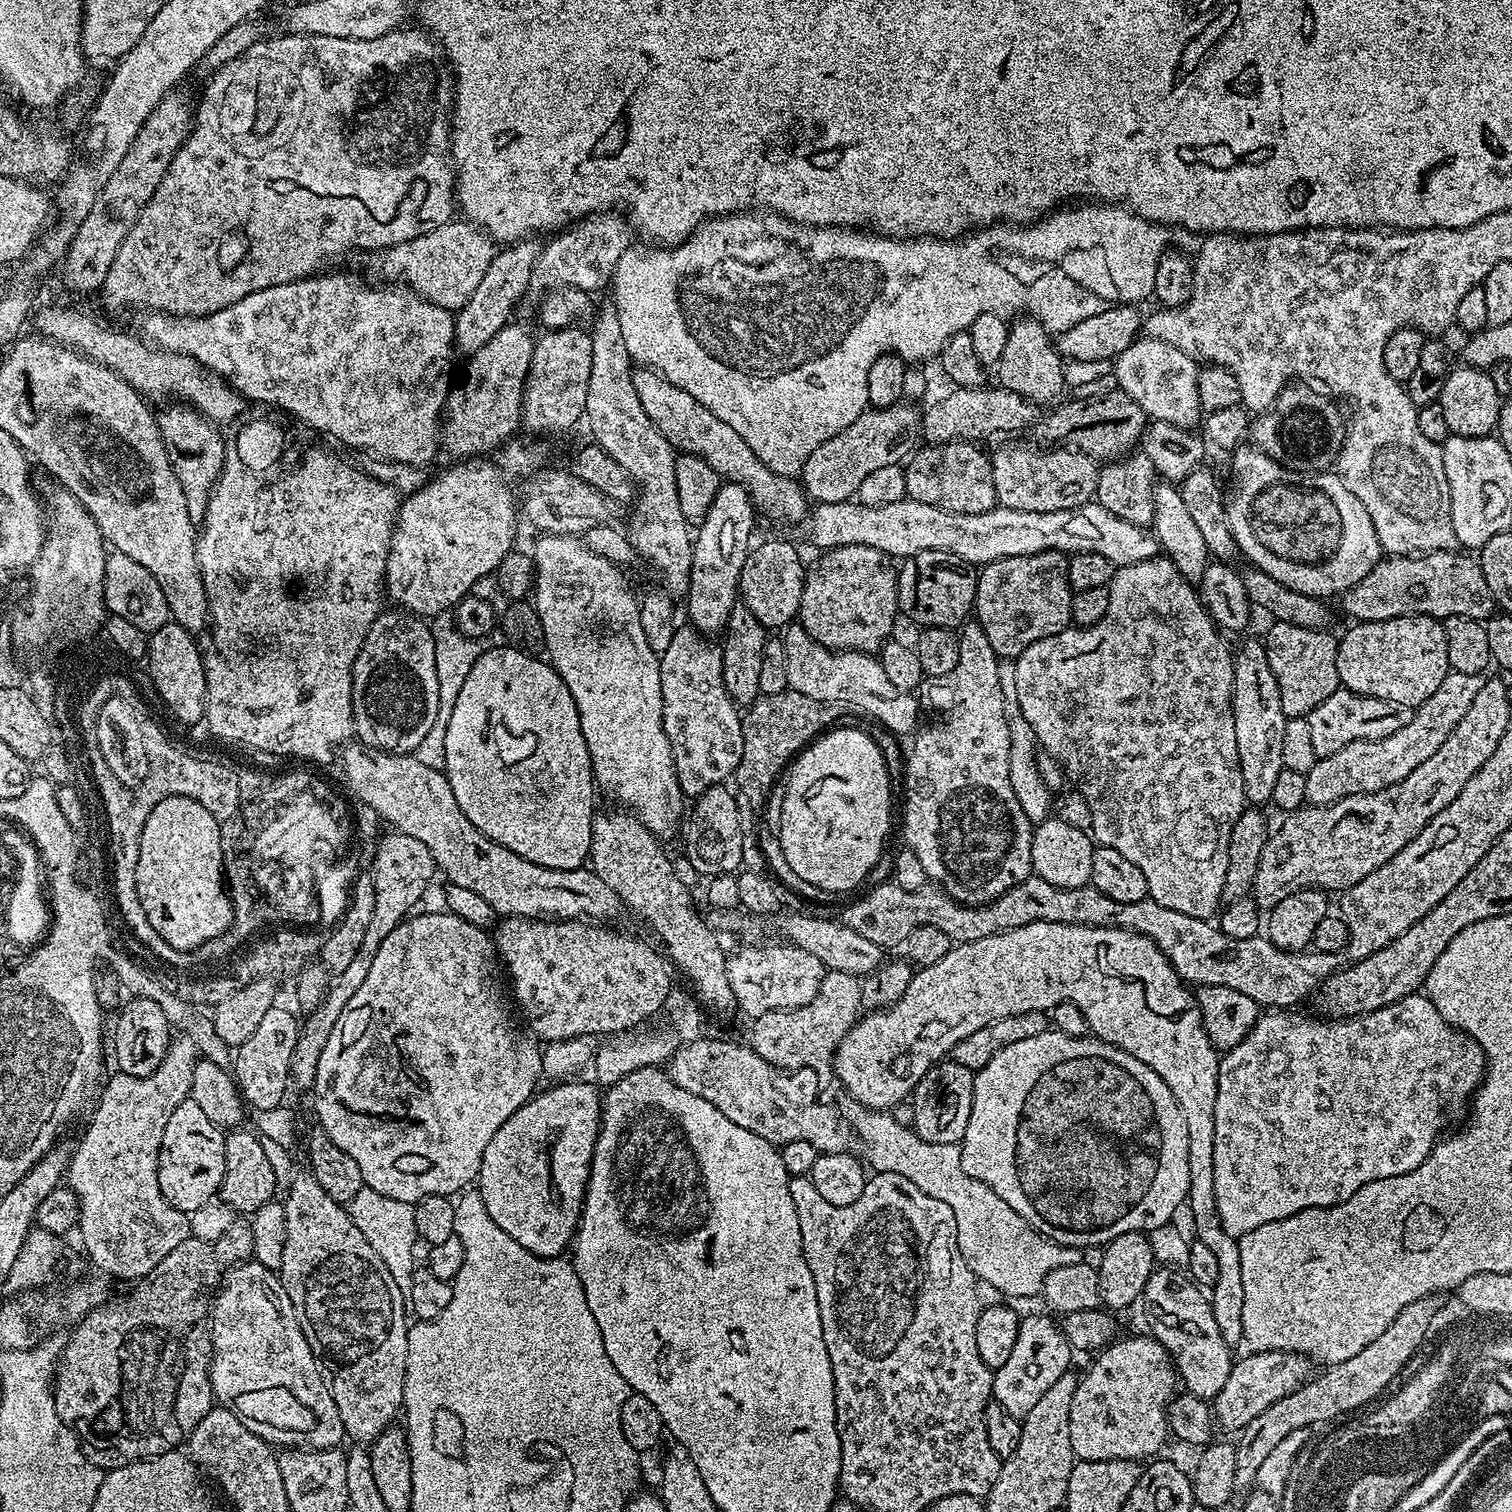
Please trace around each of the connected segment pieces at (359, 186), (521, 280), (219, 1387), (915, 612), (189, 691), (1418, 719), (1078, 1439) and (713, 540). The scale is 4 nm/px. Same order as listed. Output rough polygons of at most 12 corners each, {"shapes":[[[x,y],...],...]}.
{"shapes":[[[419,27],[211,73],[105,306],[209,316],[453,219]],[[539,243],[497,251],[455,313],[455,349],[477,353],[527,293]],[[273,1269],[210,1304],[215,1403],[271,1446],[335,1448],[342,1414]],[[942,550],[901,564],[896,603],[916,626],[955,629],[978,572]],[[174,622],[148,637],[160,700],[184,724],[204,720],[201,645]],[[1449,671],[1390,738],[1306,773],[1308,804],[1402,782],[1462,722],[1480,676]],[[1155,1336],[1117,1339],[1070,1402],[1076,1459],[1144,1462],[1178,1388]],[[721,483],[695,529],[686,620],[719,633],[758,513]]]}

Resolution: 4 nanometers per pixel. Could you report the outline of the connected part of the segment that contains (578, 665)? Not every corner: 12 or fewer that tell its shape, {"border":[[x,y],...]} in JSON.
{"border":[[583,539],[530,549],[592,779],[657,838],[686,812],[660,657]]}

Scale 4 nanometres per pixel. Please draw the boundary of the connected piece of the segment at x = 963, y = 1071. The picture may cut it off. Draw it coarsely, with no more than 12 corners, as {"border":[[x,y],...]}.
{"border":[[945,1058],[916,1083],[912,1128],[959,1145],[976,1072]]}

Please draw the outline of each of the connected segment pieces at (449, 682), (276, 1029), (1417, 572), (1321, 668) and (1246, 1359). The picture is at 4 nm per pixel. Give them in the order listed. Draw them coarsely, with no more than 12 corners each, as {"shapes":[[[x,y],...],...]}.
{"shapes":[[[451,615],[431,621],[438,715],[418,742],[418,762],[443,769],[446,726],[466,674],[485,652]],[[266,1010],[238,1046],[232,1074],[249,1109],[272,1110],[290,1092],[301,1025]],[[1471,555],[1381,558],[1338,603],[1356,622],[1494,612]],[[1273,623],[1262,636],[1285,717],[1341,687],[1331,631]],[[1296,1352],[1235,1361],[1214,1420],[1239,1433],[1309,1379]]]}

